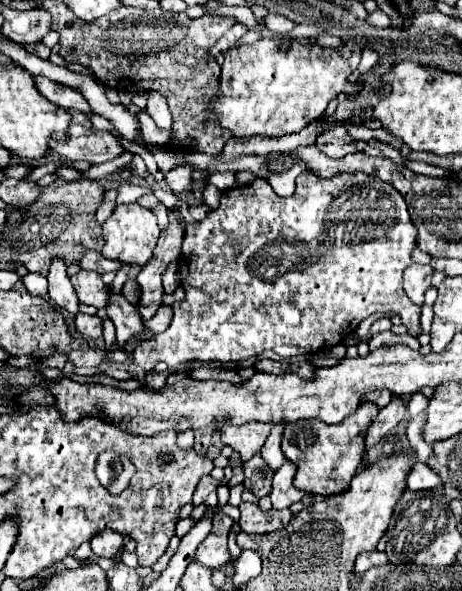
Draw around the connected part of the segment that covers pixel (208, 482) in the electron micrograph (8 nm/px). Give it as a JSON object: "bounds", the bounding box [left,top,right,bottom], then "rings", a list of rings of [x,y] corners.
{"bounds":[192,475,220,507],"rings":[[[204,475],[204,477],[198,481],[198,487],[196,487],[196,491],[194,491],[194,499],[192,499],[194,507],[206,503],[206,497],[208,497],[212,491],[216,491],[218,485],[220,485],[218,479],[214,479],[212,475]]]}

